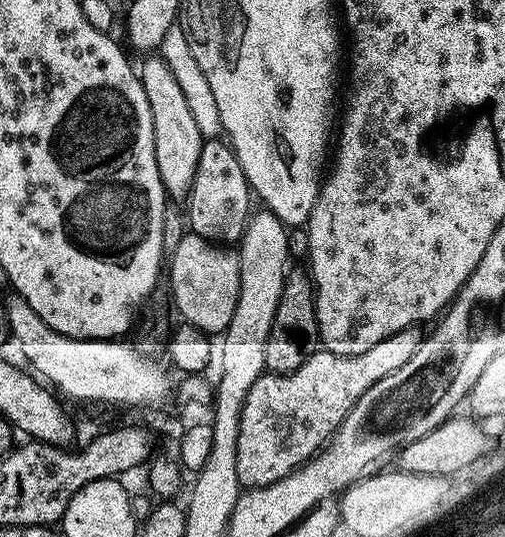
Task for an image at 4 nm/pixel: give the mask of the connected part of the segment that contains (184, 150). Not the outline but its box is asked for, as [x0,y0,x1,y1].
[140,61,204,204]

